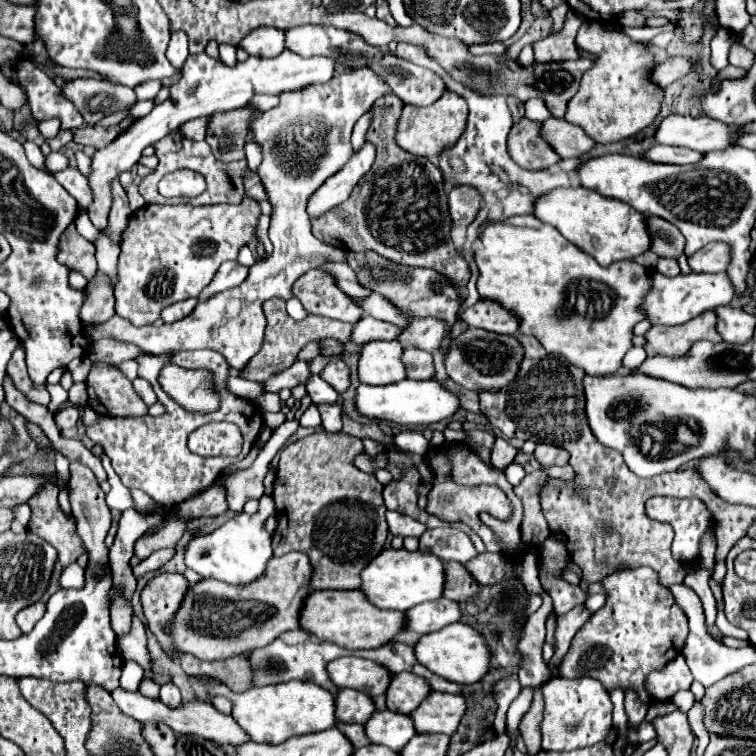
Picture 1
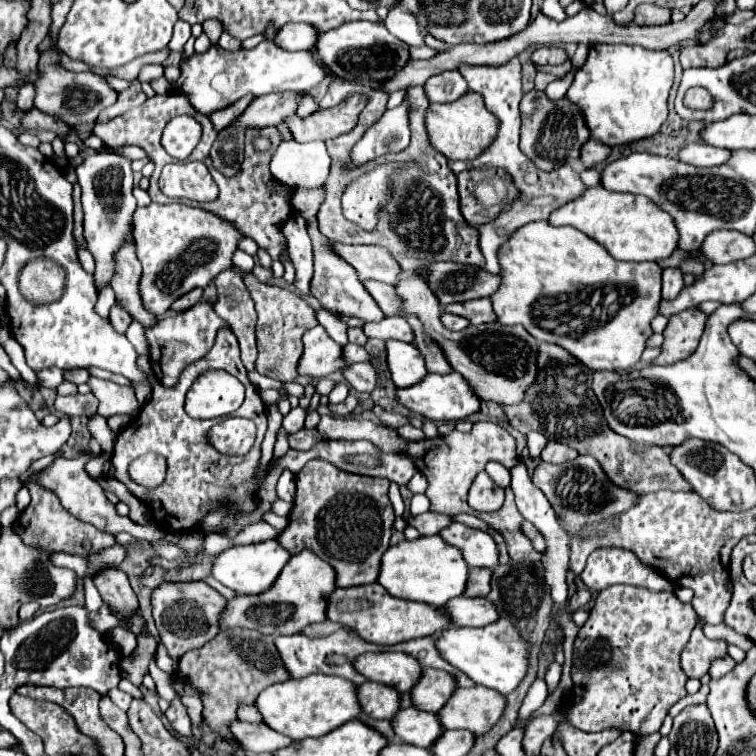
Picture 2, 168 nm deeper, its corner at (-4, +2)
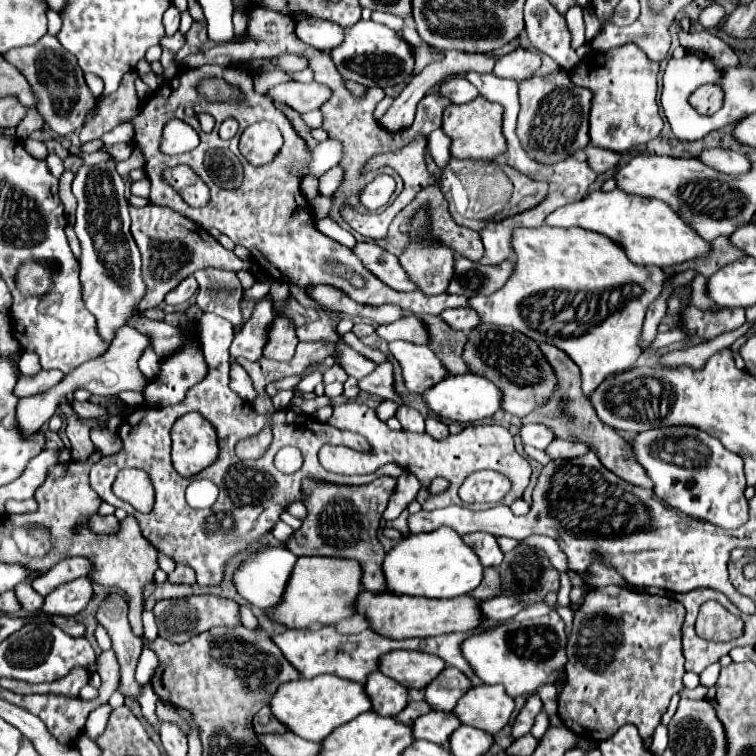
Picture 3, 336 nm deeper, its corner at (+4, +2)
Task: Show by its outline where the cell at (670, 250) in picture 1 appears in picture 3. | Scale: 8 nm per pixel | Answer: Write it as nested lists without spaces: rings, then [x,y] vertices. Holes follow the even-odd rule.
[[[698,276],[692,284],[690,284],[690,288],[692,288],[692,304],[698,308],[698,310],[702,310],[702,312],[718,312],[720,310],[720,306],[708,296],[708,288],[706,288],[706,284],[708,284],[708,280],[704,278],[704,276]]]

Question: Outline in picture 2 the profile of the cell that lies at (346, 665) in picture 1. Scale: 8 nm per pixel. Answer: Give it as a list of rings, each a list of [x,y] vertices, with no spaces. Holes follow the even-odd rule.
[[[382,652],[382,654],[360,654],[354,660],[354,668],[358,674],[362,674],[366,680],[380,682],[386,686],[396,688],[398,692],[408,692],[412,688],[412,682],[416,682],[416,676],[420,676],[422,668],[412,660],[408,654],[400,652]]]

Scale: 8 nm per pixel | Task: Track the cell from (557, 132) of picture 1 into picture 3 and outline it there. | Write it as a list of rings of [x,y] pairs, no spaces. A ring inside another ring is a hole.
[[[588,146],[586,148],[586,154],[588,154],[588,164],[594,168],[594,172],[598,174],[604,174],[608,172],[610,168],[614,168],[622,156],[618,152],[612,152],[612,150],[604,150],[604,148],[596,148],[596,146]]]

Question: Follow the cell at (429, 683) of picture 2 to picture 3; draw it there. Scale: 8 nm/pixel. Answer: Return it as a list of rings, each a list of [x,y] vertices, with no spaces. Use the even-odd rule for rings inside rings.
[[[446,668],[432,684],[426,686],[426,702],[434,710],[452,712],[460,696],[464,696],[470,688],[472,682],[458,668]],[[444,706],[454,706],[454,708],[444,708]]]

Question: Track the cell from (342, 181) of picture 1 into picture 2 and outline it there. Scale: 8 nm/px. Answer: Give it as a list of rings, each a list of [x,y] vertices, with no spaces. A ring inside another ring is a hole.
[[[400,104],[394,110],[386,110],[382,118],[372,124],[366,134],[354,144],[350,152],[348,168],[358,168],[378,156],[400,152],[410,142],[410,130],[408,130],[408,108],[406,104]]]

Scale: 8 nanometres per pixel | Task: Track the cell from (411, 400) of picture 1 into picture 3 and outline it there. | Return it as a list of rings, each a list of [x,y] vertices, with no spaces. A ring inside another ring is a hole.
[[[476,374],[448,376],[440,384],[426,390],[422,396],[424,396],[428,408],[432,408],[438,416],[454,420],[454,422],[462,422],[462,424],[492,418],[498,410],[502,410],[502,392],[488,378],[476,376]]]

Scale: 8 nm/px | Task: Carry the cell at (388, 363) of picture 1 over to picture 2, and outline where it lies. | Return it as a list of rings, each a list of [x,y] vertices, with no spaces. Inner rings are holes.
[[[388,340],[386,342],[386,362],[396,388],[408,388],[422,380],[428,372],[424,368],[424,358],[418,348],[408,342]]]

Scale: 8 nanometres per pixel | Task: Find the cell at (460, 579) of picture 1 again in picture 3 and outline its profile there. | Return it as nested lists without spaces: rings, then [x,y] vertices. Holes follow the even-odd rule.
[[[486,568],[484,580],[480,582],[480,586],[470,592],[470,596],[476,596],[478,600],[490,600],[490,598],[496,598],[500,594],[502,594],[500,574],[498,574],[496,568]]]

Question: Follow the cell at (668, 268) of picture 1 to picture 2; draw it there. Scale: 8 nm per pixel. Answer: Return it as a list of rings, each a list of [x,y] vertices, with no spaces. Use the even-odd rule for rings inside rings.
[[[666,268],[662,272],[662,298],[664,300],[676,298],[682,286],[684,286],[684,282],[682,282],[680,268]]]

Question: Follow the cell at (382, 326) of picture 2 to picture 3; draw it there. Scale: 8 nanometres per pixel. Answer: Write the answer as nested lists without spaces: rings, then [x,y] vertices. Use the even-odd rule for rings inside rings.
[[[410,316],[410,318],[404,318],[404,320],[396,320],[392,324],[378,326],[376,334],[386,342],[406,340],[406,342],[412,342],[412,344],[428,344],[428,340],[430,340],[426,324],[418,316]]]

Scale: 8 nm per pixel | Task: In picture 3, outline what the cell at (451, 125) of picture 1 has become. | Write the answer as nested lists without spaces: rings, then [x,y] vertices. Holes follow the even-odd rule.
[[[476,98],[468,104],[450,104],[444,112],[442,130],[452,138],[450,154],[468,160],[496,160],[506,152],[506,138],[502,134],[504,108],[496,102]]]

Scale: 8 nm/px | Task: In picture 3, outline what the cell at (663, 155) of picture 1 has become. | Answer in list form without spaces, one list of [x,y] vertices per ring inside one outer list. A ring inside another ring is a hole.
[[[710,148],[710,150],[704,150],[700,154],[700,160],[704,160],[704,164],[708,164],[710,168],[716,168],[718,172],[724,172],[724,174],[744,174],[752,168],[752,162],[748,160],[748,156],[740,154],[740,152],[734,152],[734,150],[728,150],[728,148]]]

